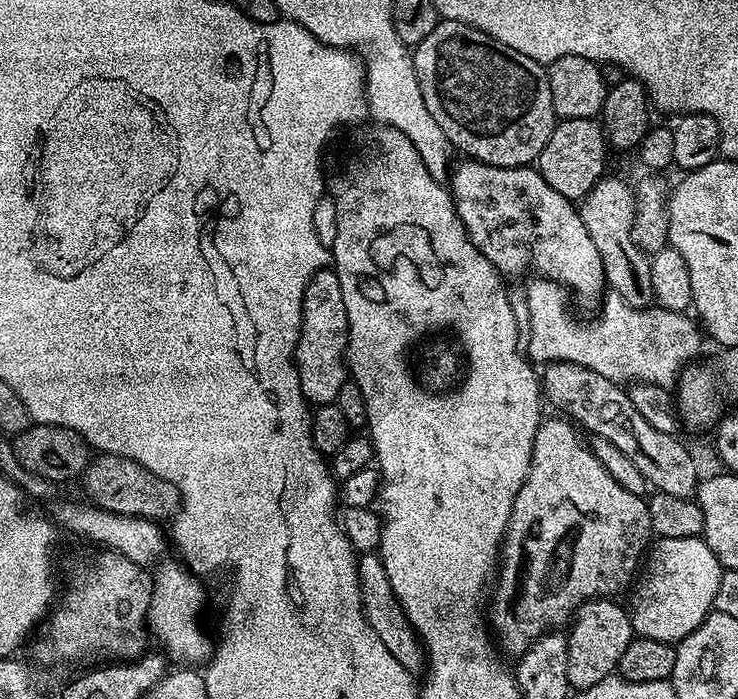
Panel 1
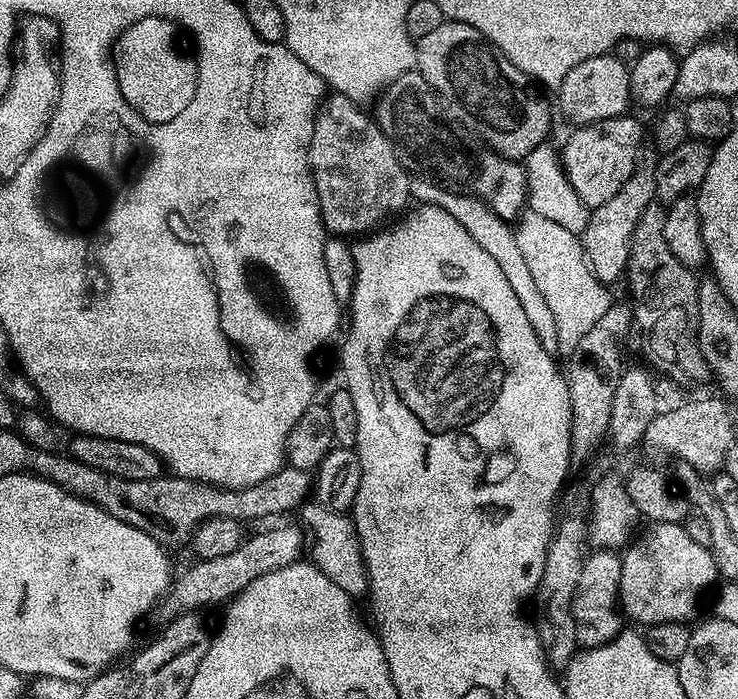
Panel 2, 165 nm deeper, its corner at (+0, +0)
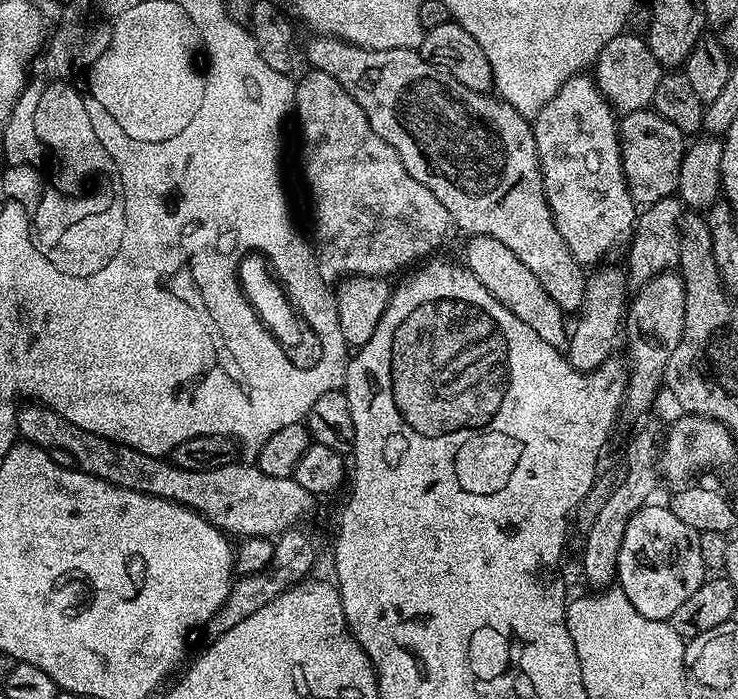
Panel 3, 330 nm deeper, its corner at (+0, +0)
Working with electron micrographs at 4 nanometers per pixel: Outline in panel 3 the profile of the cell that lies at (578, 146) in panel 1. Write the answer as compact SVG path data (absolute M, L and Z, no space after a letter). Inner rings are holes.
M651 107L627 113L619 121L620 153L624 163L624 180L638 206L647 206L673 195L678 186L678 174L682 170L682 158L686 147L686 136L666 122Z

